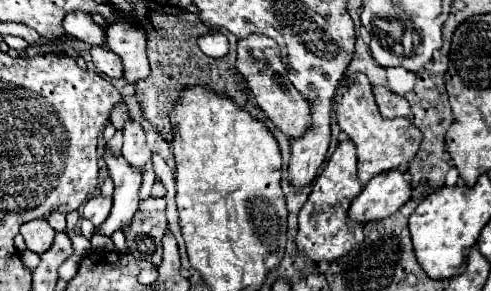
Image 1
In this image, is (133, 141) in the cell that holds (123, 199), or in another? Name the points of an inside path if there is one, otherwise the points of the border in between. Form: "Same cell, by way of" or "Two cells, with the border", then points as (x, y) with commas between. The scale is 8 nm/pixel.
Two cells, with the border (121, 155), (128, 161), (128, 164), (130, 164), (130, 166), (133, 169), (136, 169), (137, 171), (140, 171), (142, 173)

